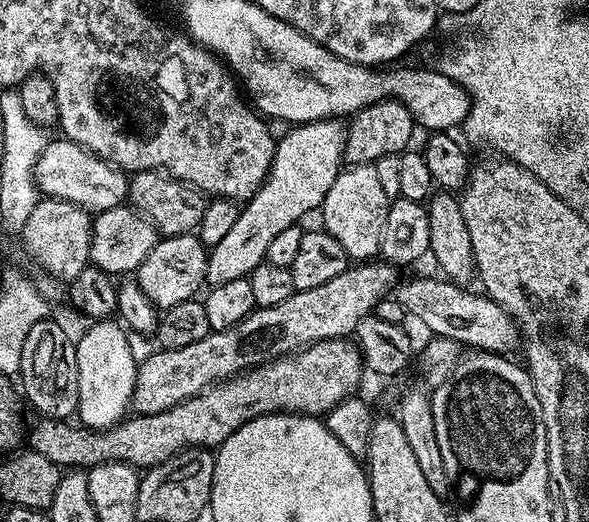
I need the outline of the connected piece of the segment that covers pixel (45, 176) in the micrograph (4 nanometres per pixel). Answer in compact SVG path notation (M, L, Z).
M65 138L51 139L44 146L34 167L34 185L43 197L63 200L97 214L119 207L128 196L128 176L120 168L92 154L76 142Z

